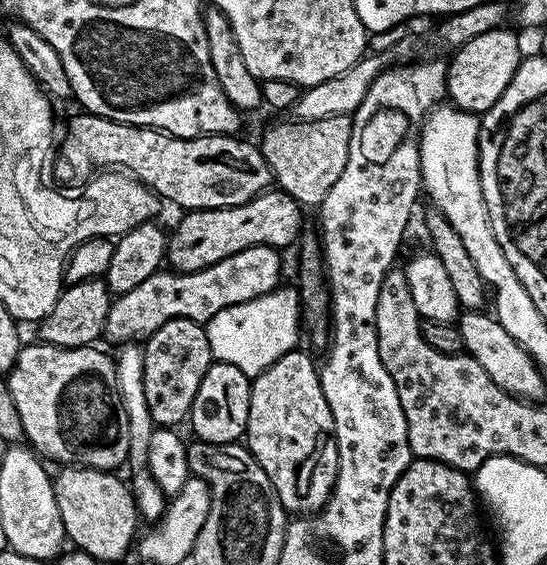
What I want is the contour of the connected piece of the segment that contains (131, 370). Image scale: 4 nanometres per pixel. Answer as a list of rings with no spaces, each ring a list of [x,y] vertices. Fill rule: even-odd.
[[[132,341],[118,348],[119,355],[114,356],[115,372],[117,373],[117,389],[121,397],[121,405],[125,409],[125,417],[129,425],[129,453],[127,463],[135,476],[129,479],[129,486],[132,495],[135,497],[135,506],[138,514],[143,515],[150,521],[157,521],[163,515],[163,510],[168,505],[161,488],[157,481],[152,477],[147,469],[149,461],[149,441],[157,429],[153,417],[149,413],[149,405],[145,402],[145,383],[143,377],[143,347],[138,342]]]

